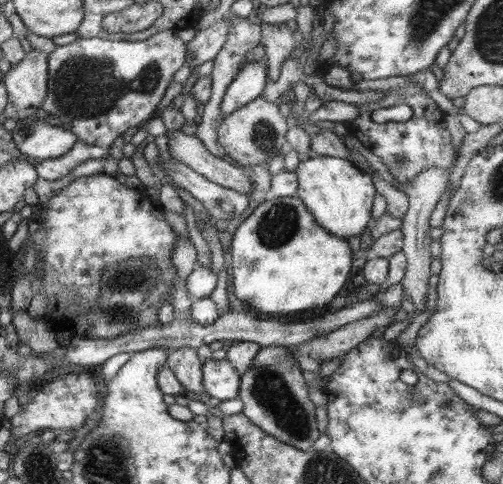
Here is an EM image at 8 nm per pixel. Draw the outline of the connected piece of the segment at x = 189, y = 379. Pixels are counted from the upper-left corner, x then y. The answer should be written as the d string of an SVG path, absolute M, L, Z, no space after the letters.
M194 348L169 350L167 364L189 393L202 393L204 368Z

